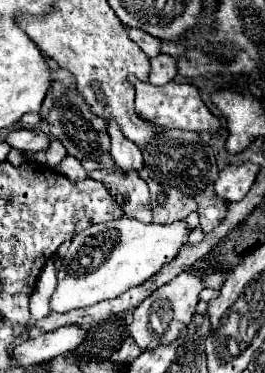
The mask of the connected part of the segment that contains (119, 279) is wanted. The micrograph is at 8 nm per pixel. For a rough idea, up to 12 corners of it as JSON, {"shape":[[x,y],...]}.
{"shape":[[185,221],[81,231],[51,311],[119,297],[187,243]]}

